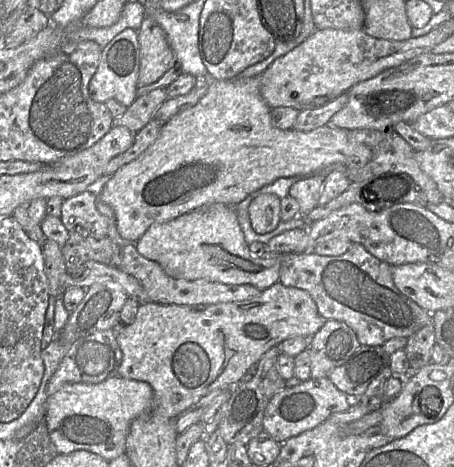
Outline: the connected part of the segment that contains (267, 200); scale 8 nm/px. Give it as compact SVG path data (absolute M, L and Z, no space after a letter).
M263 193L257 196L248 206L252 229L258 234L273 231L280 218L280 198L274 194Z

